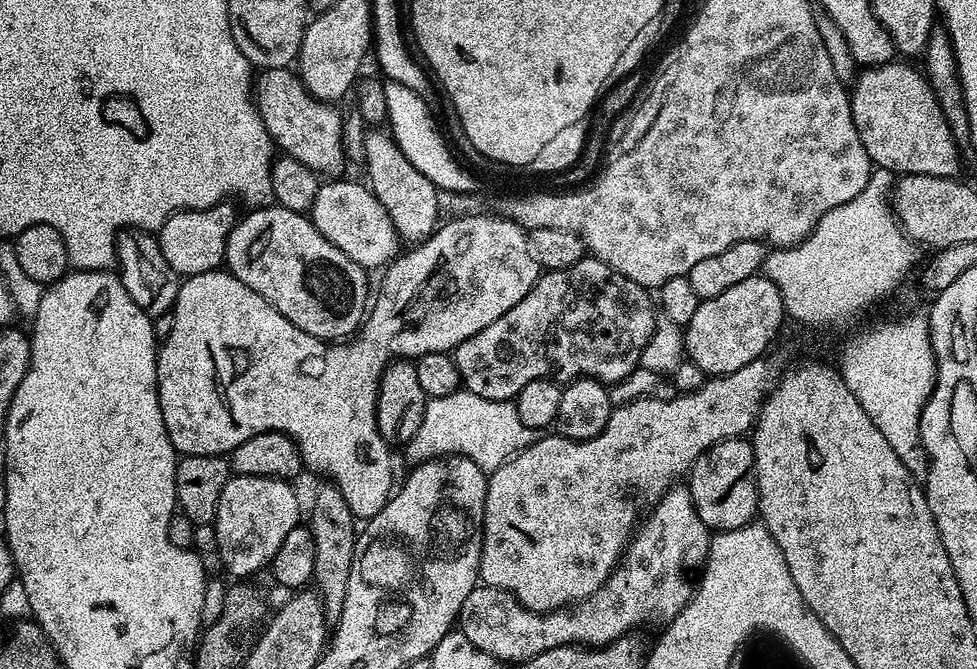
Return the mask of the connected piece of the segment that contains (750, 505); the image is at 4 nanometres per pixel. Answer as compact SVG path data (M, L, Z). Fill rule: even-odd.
M751 439L723 440L707 448L692 464L692 470L686 477L686 487L690 490L692 501L698 510L698 518L702 518L702 522L713 533L738 530L742 526L753 523L758 512L758 501L756 499L756 463Z

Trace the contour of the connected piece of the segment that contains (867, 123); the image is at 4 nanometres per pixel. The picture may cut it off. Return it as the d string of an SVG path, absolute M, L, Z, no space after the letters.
M893 62L877 68L865 67L857 75L856 83L850 88L850 99L858 138L862 138L862 146L866 146L866 154L872 159L876 168L885 168L893 174L910 176L930 174L931 176L955 177L959 173L956 171L960 168L959 162L956 161L958 145L946 122L946 114L930 86L927 76L919 67L911 68L908 64L911 63Z

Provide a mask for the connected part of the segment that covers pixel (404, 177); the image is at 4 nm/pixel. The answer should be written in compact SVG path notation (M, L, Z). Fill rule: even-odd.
M376 126L364 133L364 158L362 166L368 170L366 183L372 192L386 206L386 214L394 222L401 241L415 246L428 239L438 227L441 193L430 179L416 169L406 154L399 148L391 131ZM409 240L409 241L408 241Z

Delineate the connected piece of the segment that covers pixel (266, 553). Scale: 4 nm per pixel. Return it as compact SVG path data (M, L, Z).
M229 475L226 486L218 498L216 529L216 552L224 568L232 578L252 578L255 572L269 567L278 554L278 546L286 534L300 523L300 500L288 480L275 480L261 476Z

